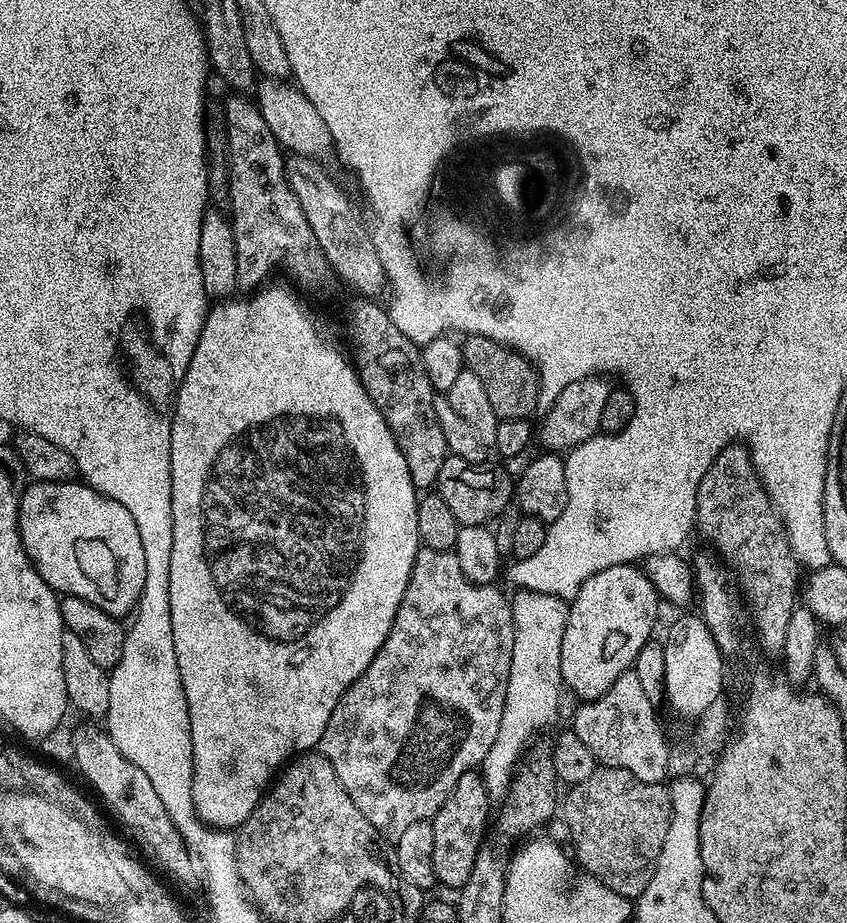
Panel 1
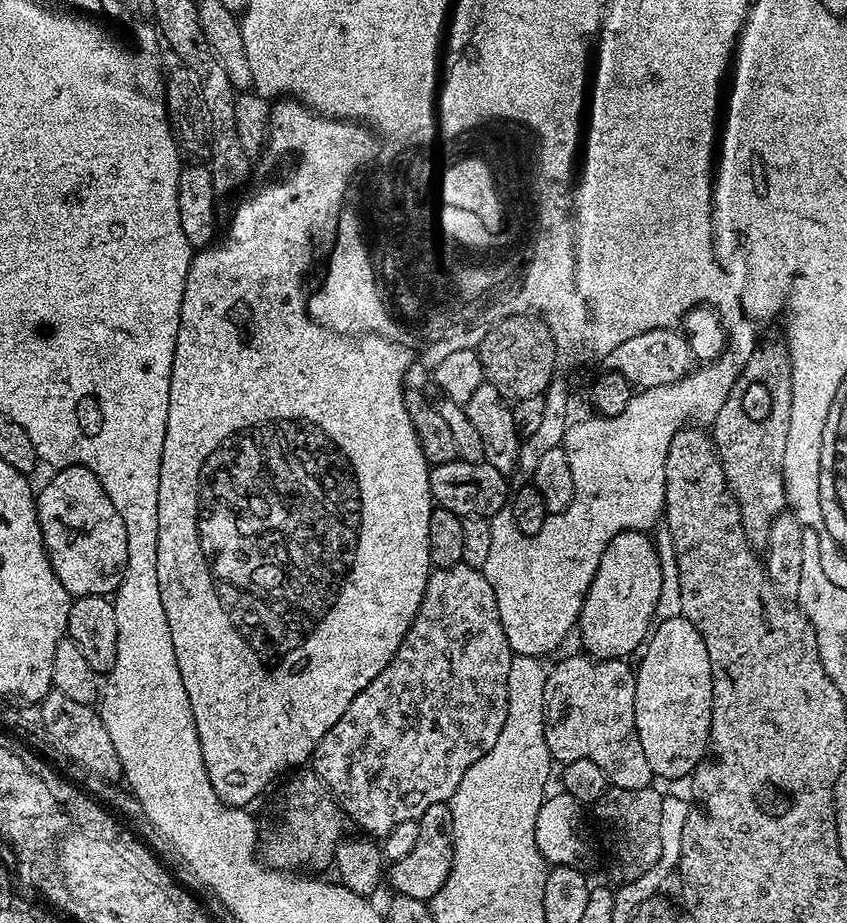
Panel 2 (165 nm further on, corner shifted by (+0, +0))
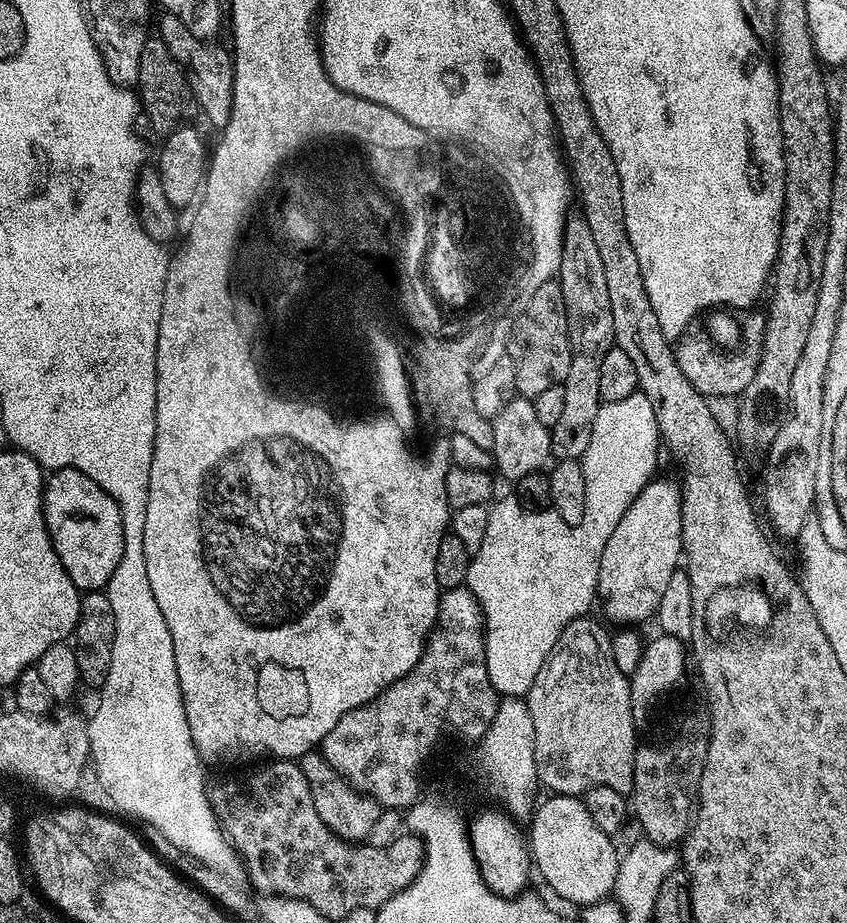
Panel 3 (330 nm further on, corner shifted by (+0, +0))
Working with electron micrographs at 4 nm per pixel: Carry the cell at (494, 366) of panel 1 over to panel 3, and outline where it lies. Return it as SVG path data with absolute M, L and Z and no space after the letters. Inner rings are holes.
M555 279L540 285L531 295L526 310L511 326L506 355L516 367L516 392L524 398L534 398L550 386L563 384L570 371L570 342L568 341L568 318L562 290Z

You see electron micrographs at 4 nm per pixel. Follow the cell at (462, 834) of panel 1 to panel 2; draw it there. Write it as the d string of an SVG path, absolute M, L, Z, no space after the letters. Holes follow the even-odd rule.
M447 803L435 804L419 818L418 842L414 842L414 850L406 854L406 858L395 861L387 869L387 883L392 883L393 893L430 902L442 890L446 878L452 869L454 858L454 842L452 841L452 810Z

